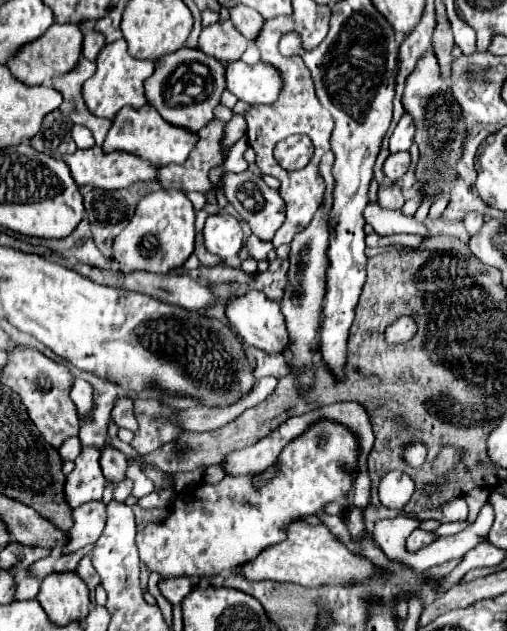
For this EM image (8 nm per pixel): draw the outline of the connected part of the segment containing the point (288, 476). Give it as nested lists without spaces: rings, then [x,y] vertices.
[[[318,421],[296,441],[288,443],[278,457],[280,473],[268,481],[264,487],[254,487],[252,477],[230,477],[226,475],[218,485],[196,485],[180,493],[174,503],[170,517],[164,523],[150,523],[136,535],[136,545],[140,551],[140,561],[148,565],[150,571],[158,571],[160,577],[186,575],[186,577],[204,577],[236,571],[240,565],[252,561],[264,547],[284,541],[284,527],[302,515],[314,515],[326,503],[348,497],[352,491],[352,473],[356,471],[358,461],[358,441],[350,429],[332,421]]]

